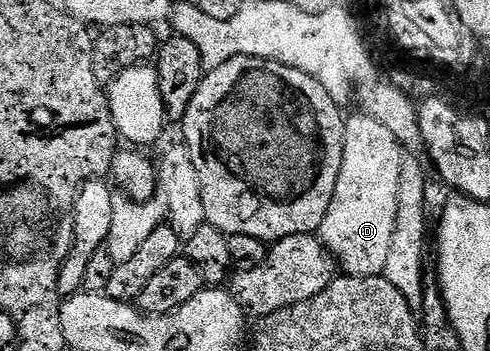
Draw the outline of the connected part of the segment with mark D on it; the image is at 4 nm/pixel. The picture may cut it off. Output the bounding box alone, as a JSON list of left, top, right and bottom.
[322,113,404,276]

